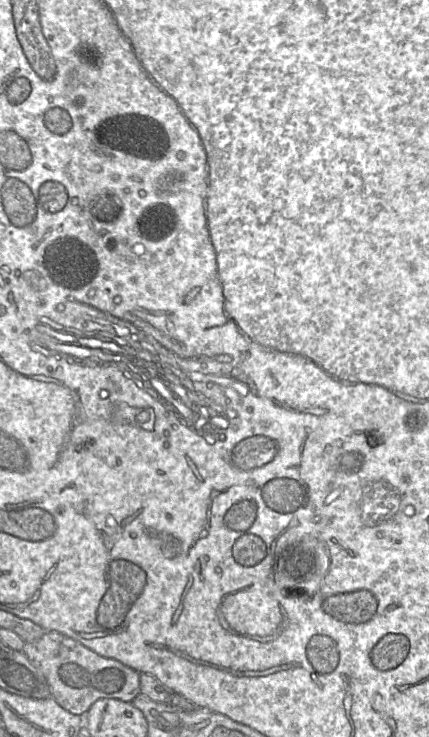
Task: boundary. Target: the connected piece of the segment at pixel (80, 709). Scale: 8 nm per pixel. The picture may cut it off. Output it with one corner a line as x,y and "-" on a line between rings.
45,632
39,639
25,643
22,652
44,675
55,701
72,714
85,716
91,705
99,699
131,702
141,693
140,673
115,659
98,655
59,632

